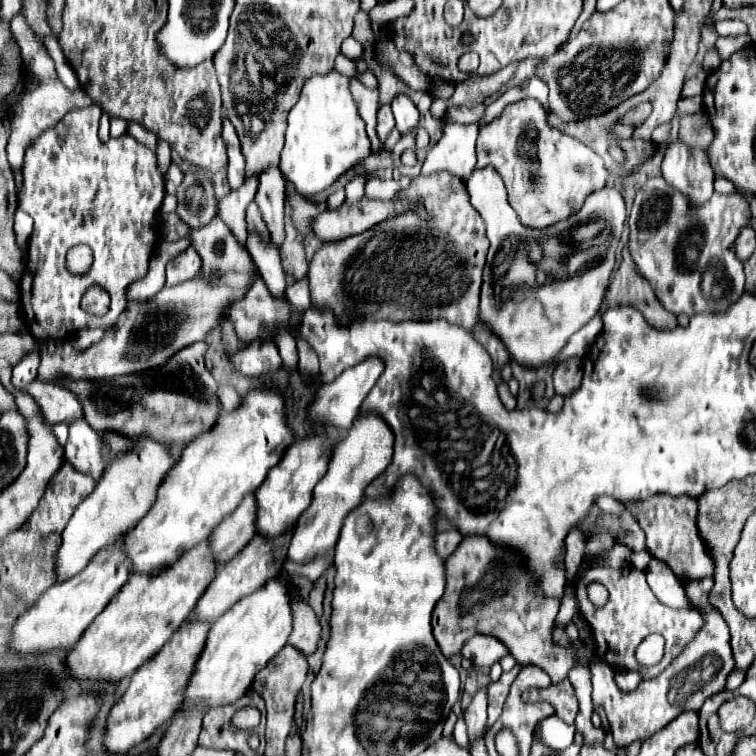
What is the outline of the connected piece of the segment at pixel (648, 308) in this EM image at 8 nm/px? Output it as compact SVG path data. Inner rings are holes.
M623 249L621 265L615 271L613 283L611 283L607 295L605 295L599 317L603 317L609 307L617 307L621 303L633 305L635 309L639 309L645 315L645 319L649 321L649 325L653 325L653 327L673 329L677 325L675 315L665 311L663 305L657 301L649 281L637 271L637 267L635 267L631 255L627 253L627 249Z

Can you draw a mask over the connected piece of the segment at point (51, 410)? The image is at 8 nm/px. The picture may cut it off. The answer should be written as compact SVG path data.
M35 379L29 383L27 393L39 405L45 425L57 425L71 421L73 417L81 417L81 403L77 397L59 385Z

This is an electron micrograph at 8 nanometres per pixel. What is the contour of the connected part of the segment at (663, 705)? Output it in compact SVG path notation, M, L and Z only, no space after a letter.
M710 576L699 581L691 581L685 587L685 593L691 599L691 603L703 605L701 615L705 619L705 625L701 633L697 633L697 637L685 647L685 653L681 653L681 657L677 657L677 661L669 665L669 669L665 669L653 679L643 681L635 691L619 691L615 681L611 679L611 667L599 657L589 659L589 667L593 673L593 705L601 705L605 709L617 747L629 745L635 739L651 737L651 733L663 729L669 721L673 721L673 717L685 711L699 711L707 697L725 691L727 675L733 671L735 661L729 645L729 629L723 617L707 603L707 591L711 591L711 587L713 579Z

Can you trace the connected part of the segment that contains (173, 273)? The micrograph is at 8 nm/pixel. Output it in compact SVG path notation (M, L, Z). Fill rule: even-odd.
M189 247L187 251L183 251L181 255L177 255L167 263L167 287L189 281L199 271L201 271L201 257L193 247Z

